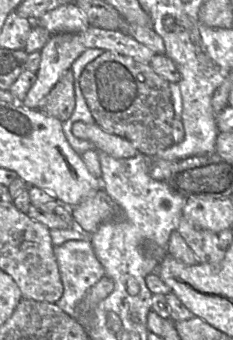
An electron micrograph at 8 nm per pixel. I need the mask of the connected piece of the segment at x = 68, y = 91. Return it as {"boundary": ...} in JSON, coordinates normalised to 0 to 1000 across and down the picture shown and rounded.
{"boundary":[[[283,206],[219,268],[167,300],[159,321],[197,338],[279,359],[322,315],[318,221]]]}

